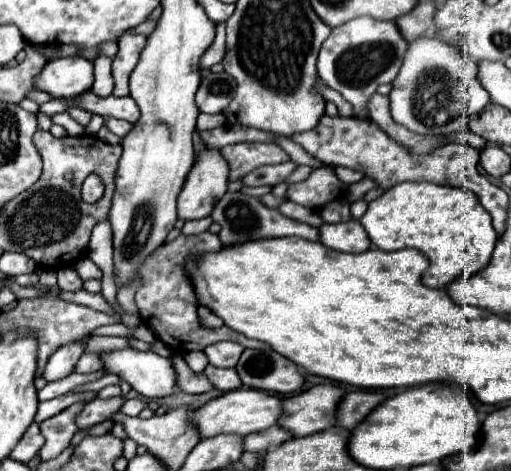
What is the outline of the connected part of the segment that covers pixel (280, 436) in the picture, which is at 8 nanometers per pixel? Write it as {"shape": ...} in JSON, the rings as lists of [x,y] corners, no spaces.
{"shape":[[[272,426],[268,430],[244,436],[244,452],[254,452],[254,454],[264,452],[268,448],[280,446],[288,438],[290,438],[290,434],[286,430],[282,430],[280,426]]]}

